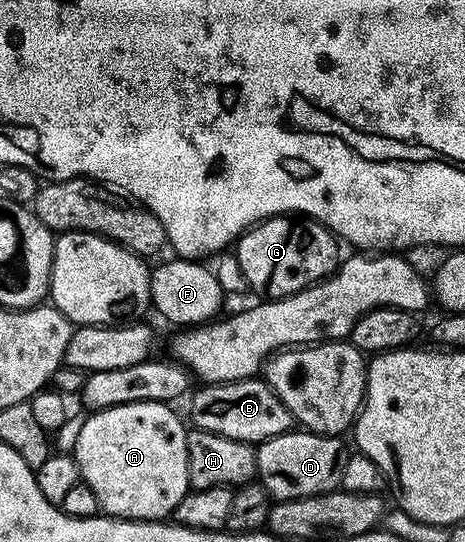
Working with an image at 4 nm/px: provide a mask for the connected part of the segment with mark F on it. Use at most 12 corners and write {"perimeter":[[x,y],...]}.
{"perimeter":[[203,261],[151,271],[150,303],[176,328],[207,324],[226,295]]}

